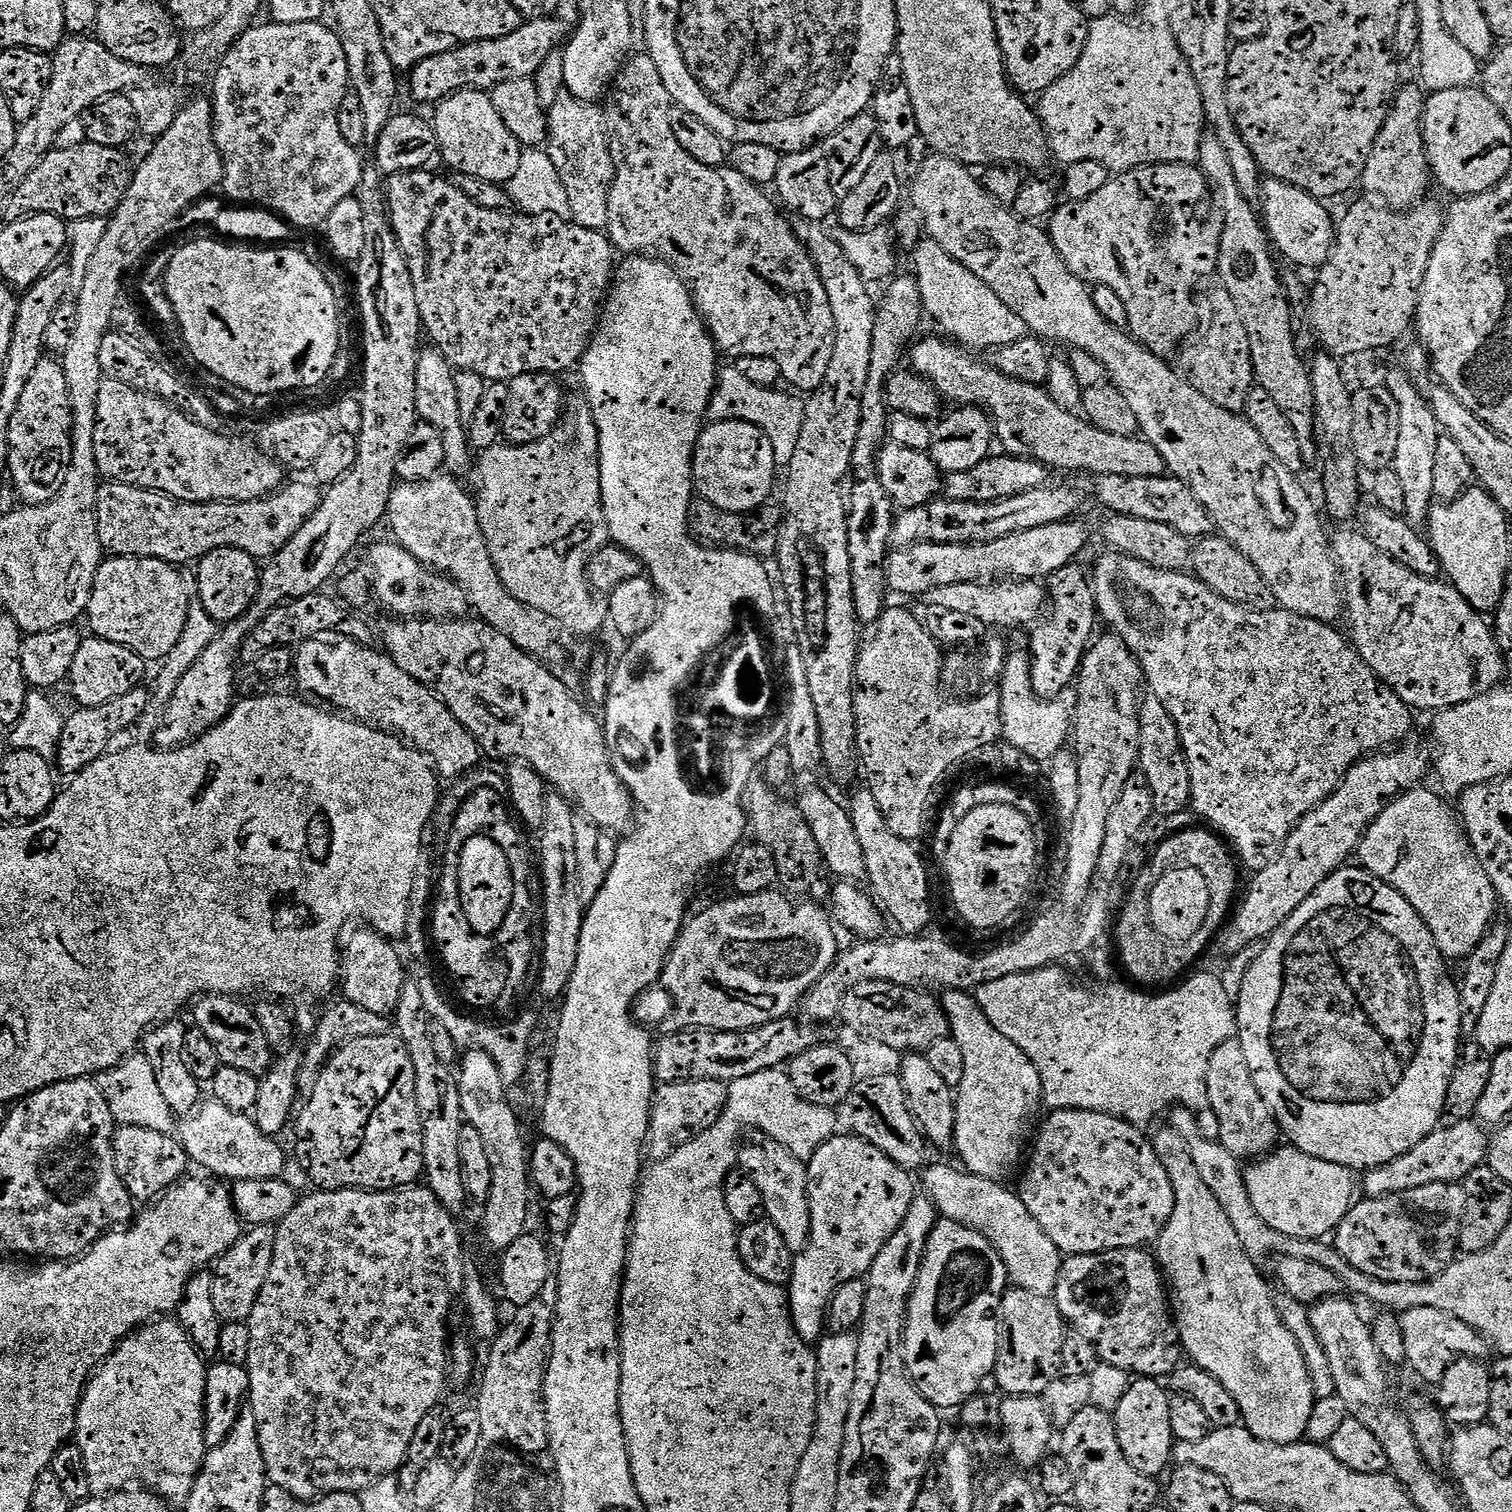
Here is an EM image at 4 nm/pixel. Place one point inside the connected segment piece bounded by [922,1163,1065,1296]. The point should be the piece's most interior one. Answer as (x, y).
(1033, 1263)

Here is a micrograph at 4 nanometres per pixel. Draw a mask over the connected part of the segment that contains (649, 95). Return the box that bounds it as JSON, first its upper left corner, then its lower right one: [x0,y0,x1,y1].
[602,55,834,394]

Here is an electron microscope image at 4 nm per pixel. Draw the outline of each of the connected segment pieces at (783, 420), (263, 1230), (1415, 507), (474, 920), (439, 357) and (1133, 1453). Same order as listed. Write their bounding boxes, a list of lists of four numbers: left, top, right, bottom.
[[707,368,805,466],[210,1224,276,1324],[1384,371,1442,526],[460,837,514,937],[414,346,474,478],[1114,1378,1174,1478]]

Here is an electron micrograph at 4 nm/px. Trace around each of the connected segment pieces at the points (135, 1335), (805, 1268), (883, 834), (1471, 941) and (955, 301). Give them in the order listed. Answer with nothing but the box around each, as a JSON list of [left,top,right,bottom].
[[74,1318,205,1506],[788,1134,918,1342],[847,786,932,934],[1358,786,1498,960],[911,238,1029,350]]

